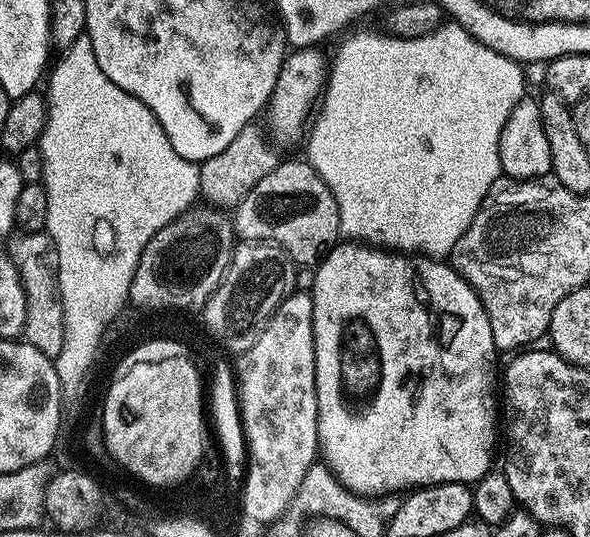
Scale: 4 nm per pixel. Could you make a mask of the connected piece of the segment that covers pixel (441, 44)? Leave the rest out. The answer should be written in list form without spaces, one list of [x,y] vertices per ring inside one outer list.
[[[454,21],[440,23],[425,37],[396,39],[394,35],[384,33],[384,35],[355,35],[352,39],[345,40],[335,55],[335,63],[333,59],[330,64],[325,90],[305,139],[306,162],[310,163],[312,169],[322,177],[325,185],[329,185],[337,201],[340,236],[364,245],[390,249],[396,253],[414,253],[428,257],[450,256],[453,245],[457,245],[461,233],[469,229],[477,209],[481,209],[481,201],[485,201],[491,186],[501,178],[499,138],[513,105],[517,105],[517,101],[525,97],[523,71],[524,68],[515,60],[481,45],[481,41],[477,41],[460,23]]]

